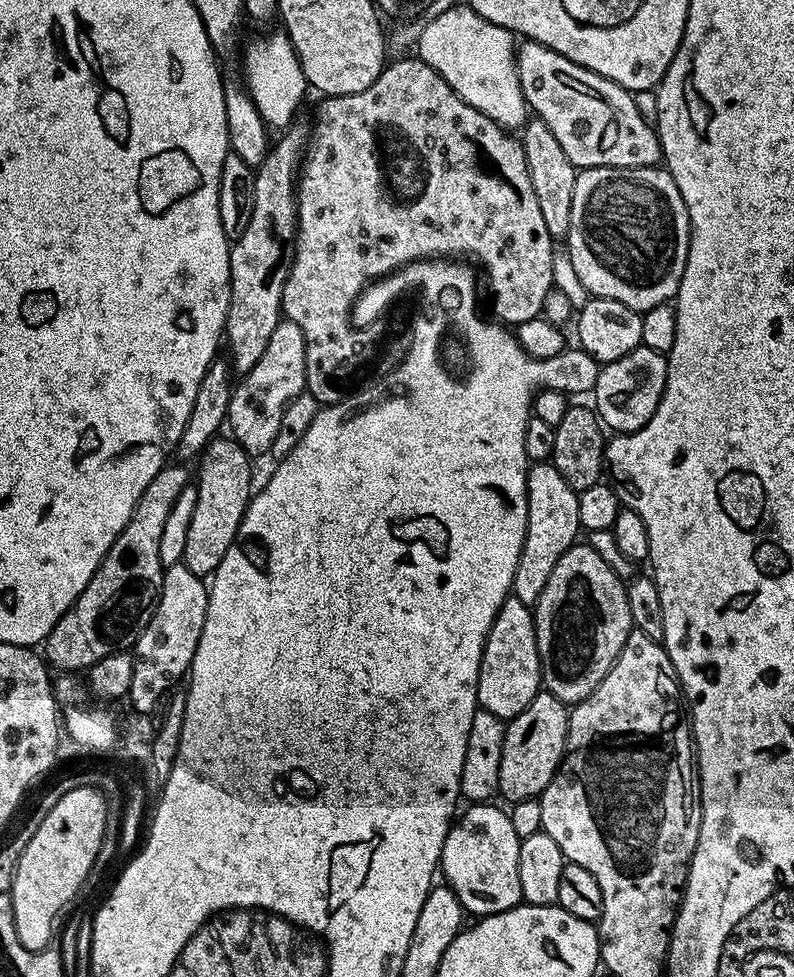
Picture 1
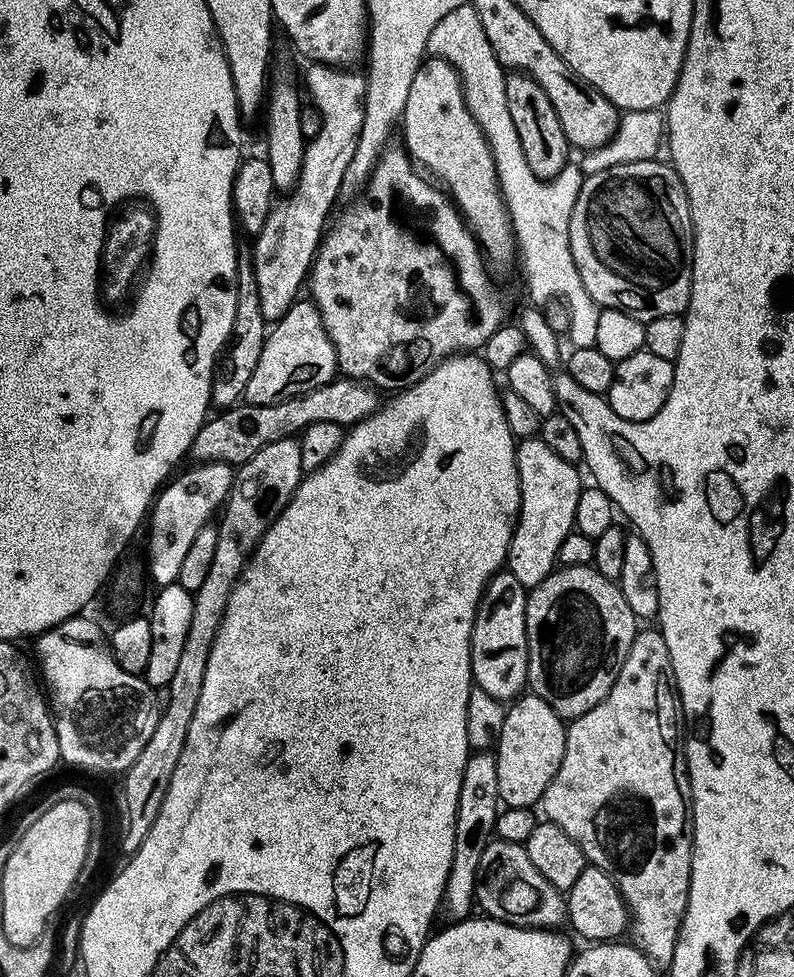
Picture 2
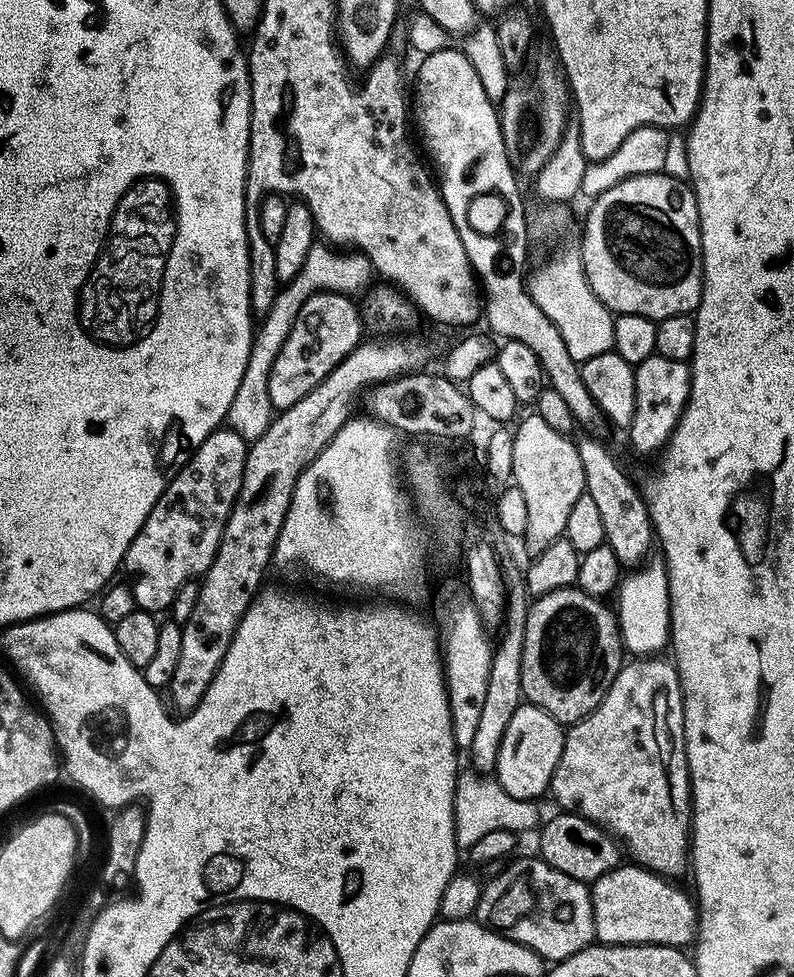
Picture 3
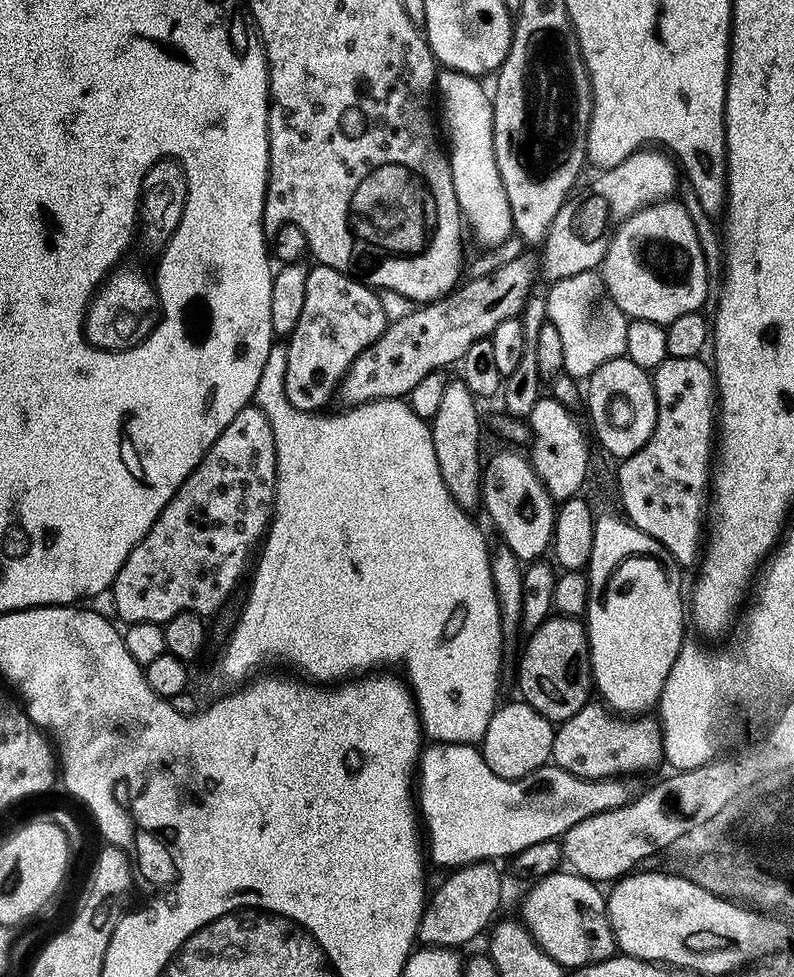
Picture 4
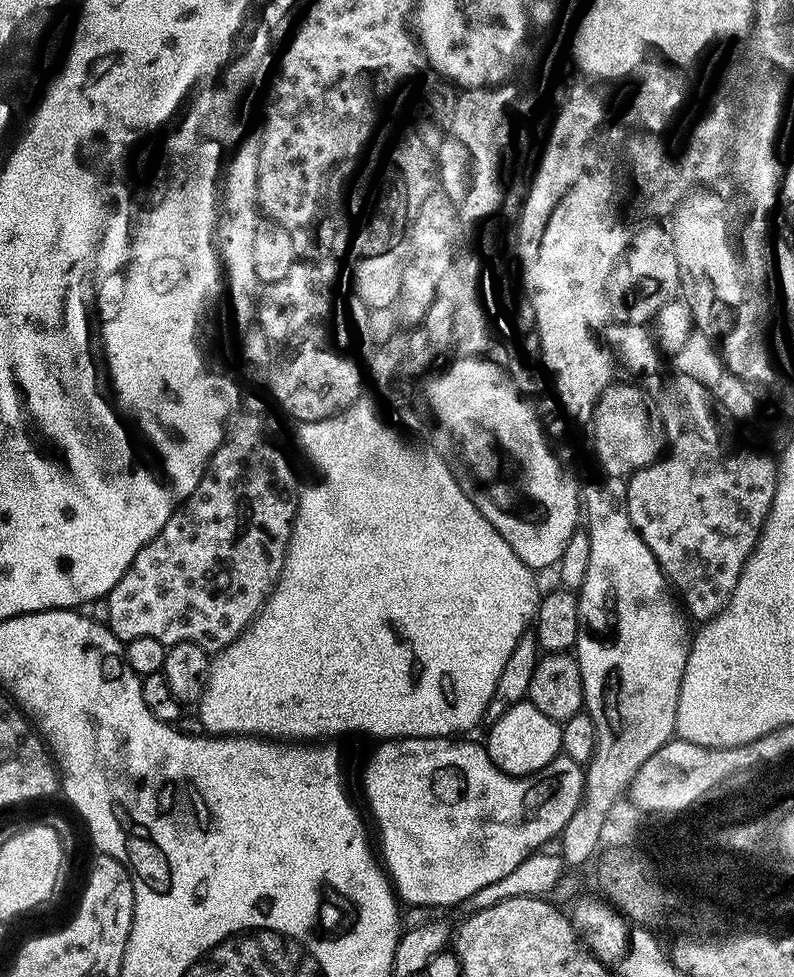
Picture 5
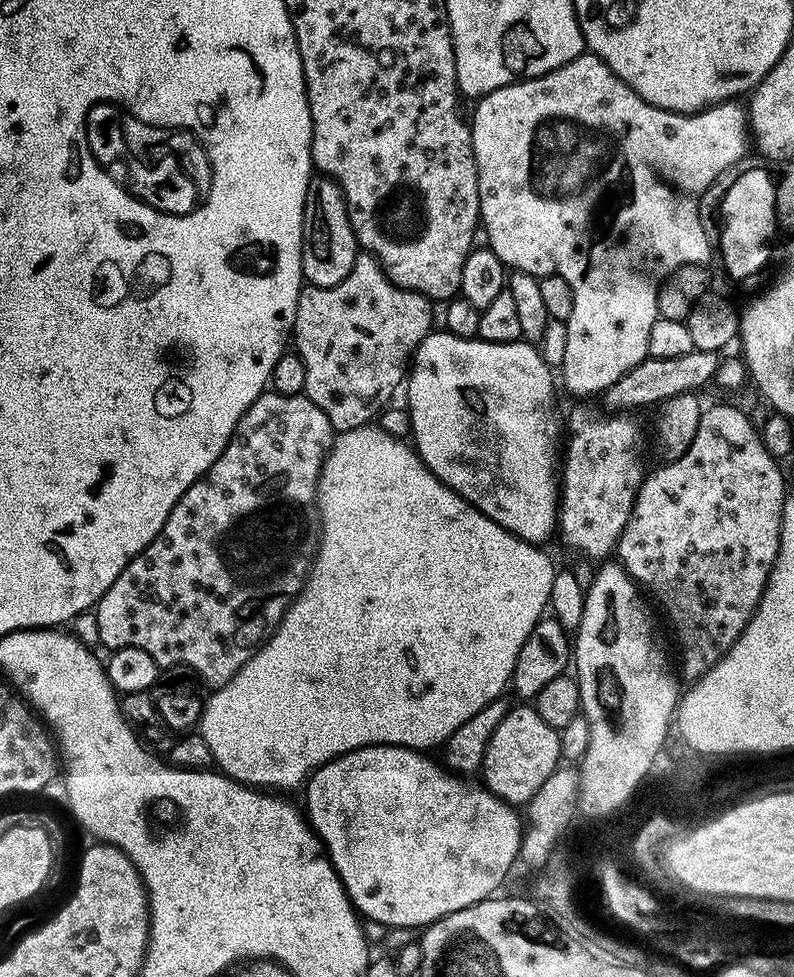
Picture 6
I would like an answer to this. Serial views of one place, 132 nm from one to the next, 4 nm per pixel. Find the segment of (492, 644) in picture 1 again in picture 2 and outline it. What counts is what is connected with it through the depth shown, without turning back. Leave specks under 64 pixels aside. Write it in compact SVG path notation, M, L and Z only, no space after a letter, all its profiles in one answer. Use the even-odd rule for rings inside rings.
M506 570L490 578L480 595L470 642L470 662L475 687L490 698L512 702L525 691L528 682L528 639L526 638L526 604L528 592Z

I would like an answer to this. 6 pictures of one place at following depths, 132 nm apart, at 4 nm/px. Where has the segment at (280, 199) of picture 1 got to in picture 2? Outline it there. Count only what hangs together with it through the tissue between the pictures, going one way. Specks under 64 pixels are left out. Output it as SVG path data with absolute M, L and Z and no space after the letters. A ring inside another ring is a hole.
M315 62L307 66L308 73L304 80L302 76L302 84L304 88L308 87L308 96L320 115L320 129L316 137L313 140L311 137L304 145L304 161L296 187L283 197L285 200L281 204L280 201L273 203L266 226L262 226L250 245L252 269L258 284L258 304L268 322L282 319L305 287L312 271L312 261L326 235L328 215L336 204L336 196L341 195L346 166L350 166L354 158L364 121L368 81L363 71Z

